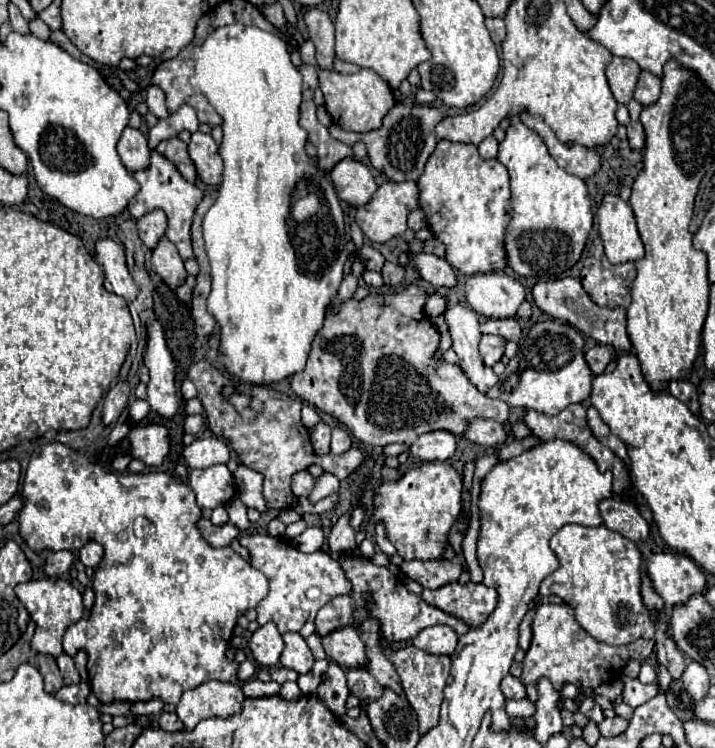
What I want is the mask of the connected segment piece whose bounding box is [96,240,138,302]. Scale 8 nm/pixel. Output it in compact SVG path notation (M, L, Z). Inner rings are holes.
M114 240L96 242L96 260L102 264L106 282L112 286L110 290L122 296L126 302L132 302L138 296L138 288L126 268L124 248Z

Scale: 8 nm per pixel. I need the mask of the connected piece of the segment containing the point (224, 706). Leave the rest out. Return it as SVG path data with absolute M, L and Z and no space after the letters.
M210 680L194 690L184 692L176 706L176 714L184 722L184 728L192 730L202 718L226 718L238 714L242 710L242 702L244 694L240 684Z

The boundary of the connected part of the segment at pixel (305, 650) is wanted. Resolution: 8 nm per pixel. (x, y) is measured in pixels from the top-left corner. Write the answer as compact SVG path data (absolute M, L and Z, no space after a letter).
M298 632L284 634L284 652L280 656L280 664L296 670L298 674L306 674L314 666L314 656L306 644L306 640Z

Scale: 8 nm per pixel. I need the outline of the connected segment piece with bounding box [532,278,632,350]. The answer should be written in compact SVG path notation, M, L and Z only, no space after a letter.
M560 278L560 280L548 280L548 282L538 282L532 288L532 296L536 306L564 322L570 322L574 328L584 332L586 336L594 338L600 344L612 346L614 350L630 350L632 344L626 334L626 310L624 308L608 308L608 306L598 306L590 300L590 296L584 292L580 280L576 278Z

